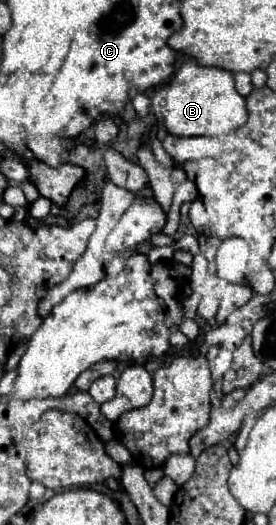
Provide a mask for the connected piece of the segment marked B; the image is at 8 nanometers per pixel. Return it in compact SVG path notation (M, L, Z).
M194 60L184 62L176 74L160 86L152 96L152 114L158 122L162 122L172 136L224 136L234 128L240 128L246 122L246 102L232 86L232 72L222 68L206 68L198 66Z

